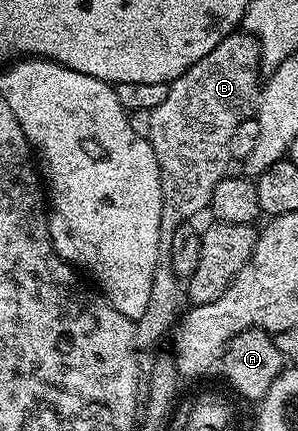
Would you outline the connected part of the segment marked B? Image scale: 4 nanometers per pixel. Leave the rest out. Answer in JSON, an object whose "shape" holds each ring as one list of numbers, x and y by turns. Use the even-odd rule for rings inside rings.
{"shape":[[236,29,219,42,213,53,205,53,197,65,193,65,181,77,177,77,167,88,165,101,157,105,147,116,145,138,151,143,153,153,157,157,159,176,161,177,161,193,163,208,161,209,161,229,159,230,159,260,153,273,153,289,149,289,149,305,145,305,145,313,134,320,135,334,140,340,151,343,174,328,180,314,179,295,181,299,181,280,173,273,173,265,169,257,169,249,173,246,173,233,183,223,190,223,211,206,213,189,228,174,227,166,233,163,229,153,229,140,233,137,237,125,241,121,252,118,257,110,259,92,261,90,261,64,259,62,259,43,253,35,242,29]]}

